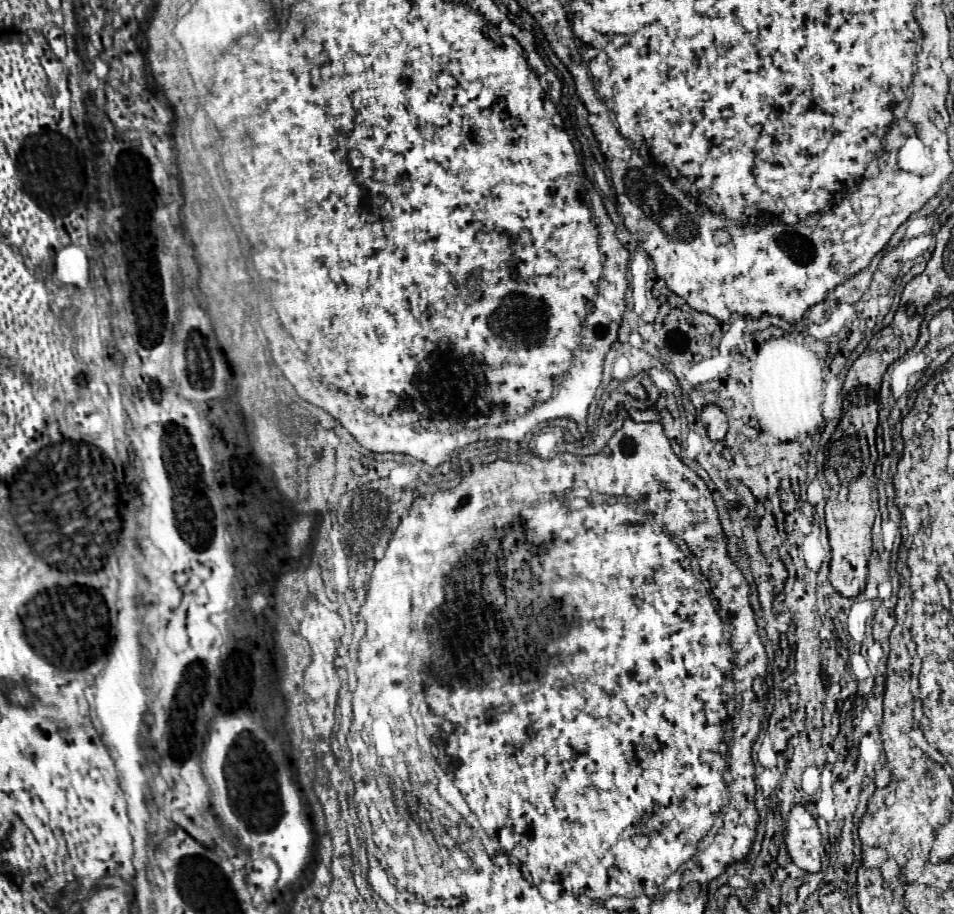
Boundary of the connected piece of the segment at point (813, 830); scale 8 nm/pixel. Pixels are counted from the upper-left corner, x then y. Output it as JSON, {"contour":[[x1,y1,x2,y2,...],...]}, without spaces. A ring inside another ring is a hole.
{"contour":[[803,804,791,808,785,826,785,846,791,860,805,872,821,870,823,838,815,818,805,810]]}

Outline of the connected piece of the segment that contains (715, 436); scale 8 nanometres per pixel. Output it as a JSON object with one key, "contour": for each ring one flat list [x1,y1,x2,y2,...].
{"contour":[[705,406,701,412,701,422,707,428,707,434,713,442,723,440,727,434,727,416,717,406]]}

